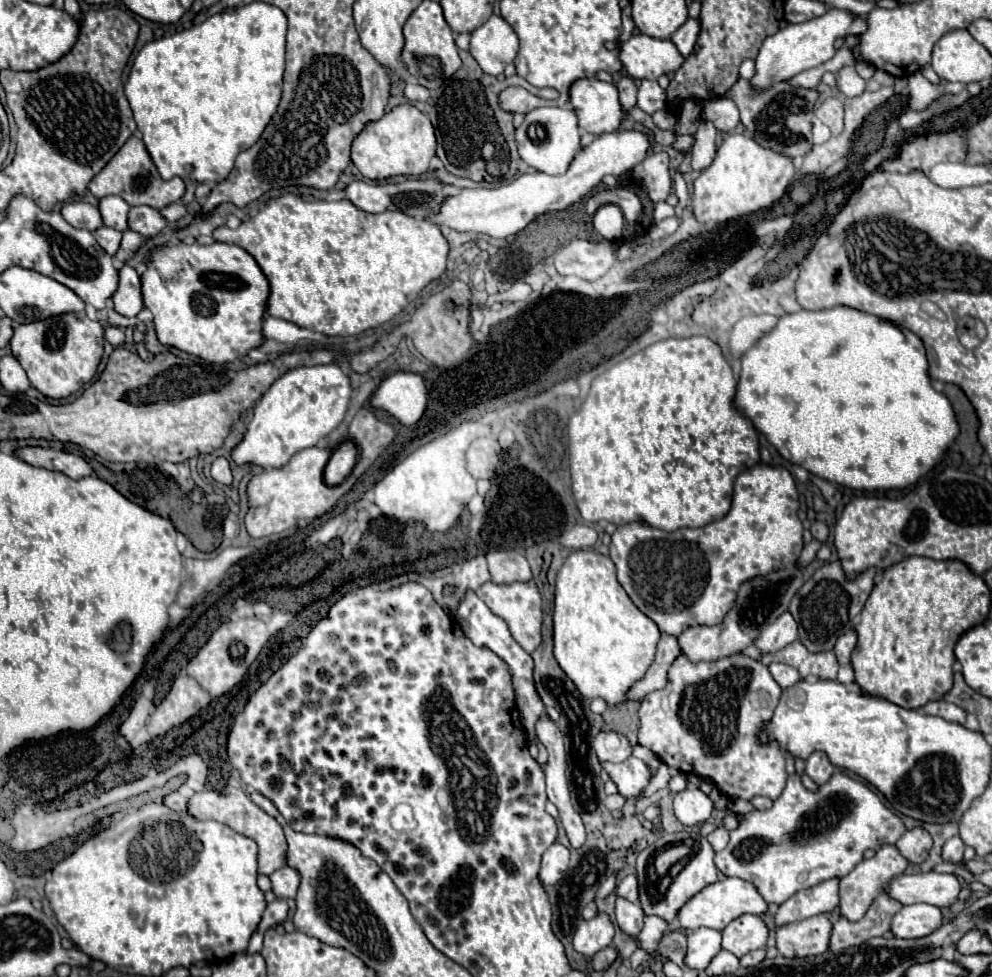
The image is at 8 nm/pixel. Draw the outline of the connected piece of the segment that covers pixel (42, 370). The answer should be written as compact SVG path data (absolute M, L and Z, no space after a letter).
M69 312L31 324L21 324L13 332L11 352L27 372L33 388L47 398L61 400L81 390L95 376L103 356L103 326L89 320L85 312Z

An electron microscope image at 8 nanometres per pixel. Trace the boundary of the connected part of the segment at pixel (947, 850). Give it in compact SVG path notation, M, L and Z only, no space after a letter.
M953 836L949 838L945 844L943 844L943 850L941 850L941 858L945 862L955 862L959 864L961 858L963 858L963 850L965 850L965 844L961 842L959 836Z

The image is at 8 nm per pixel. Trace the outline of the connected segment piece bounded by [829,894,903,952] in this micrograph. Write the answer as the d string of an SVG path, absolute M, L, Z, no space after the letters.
M879 894L867 914L859 922L849 922L845 918L837 918L833 922L833 932L829 940L829 950L845 950L849 946L863 944L875 936L883 936L889 930L891 918L901 910L903 906L895 902L893 898L887 898L887 894Z

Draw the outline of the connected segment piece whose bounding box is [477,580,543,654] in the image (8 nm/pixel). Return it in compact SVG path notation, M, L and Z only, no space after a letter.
M533 580L527 582L527 584L515 582L515 584L509 584L509 586L499 586L499 584L493 584L493 582L485 582L485 584L477 590L477 596L489 606L489 610L491 610L493 614L501 616L501 618L507 622L507 626L509 626L513 638L517 640L517 644L519 644L525 652L533 654L535 648L541 644L541 622L543 622L541 594L539 594L537 586L535 586L535 582L533 582Z

